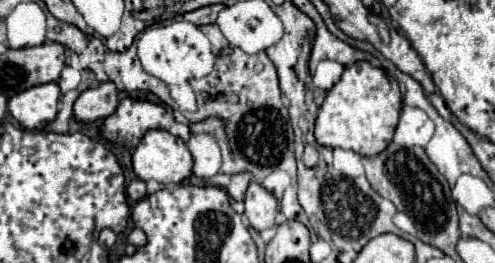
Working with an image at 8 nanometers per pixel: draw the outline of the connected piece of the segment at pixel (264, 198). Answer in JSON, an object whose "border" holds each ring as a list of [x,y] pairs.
{"border":[[[250,183],[244,199],[244,215],[248,217],[248,223],[258,233],[264,229],[270,229],[276,225],[276,213],[278,213],[278,201],[272,193],[268,193],[262,185]]]}

